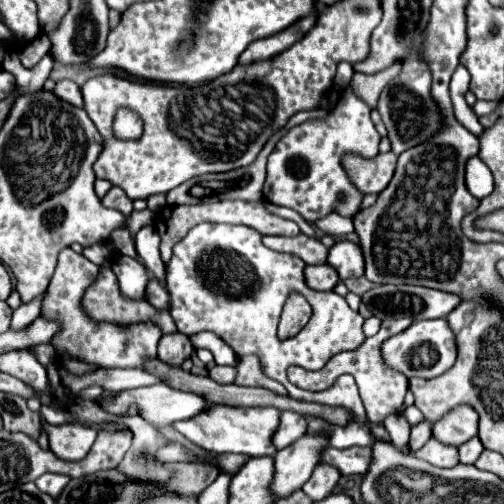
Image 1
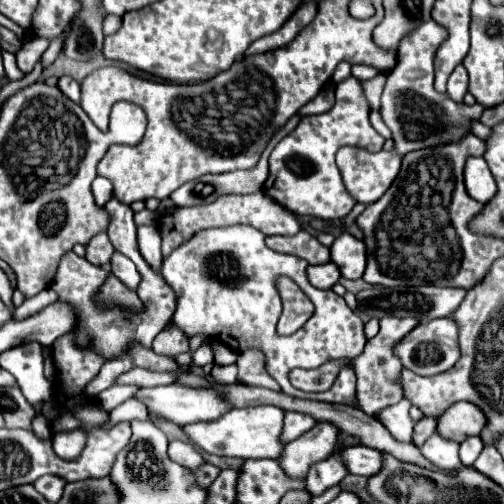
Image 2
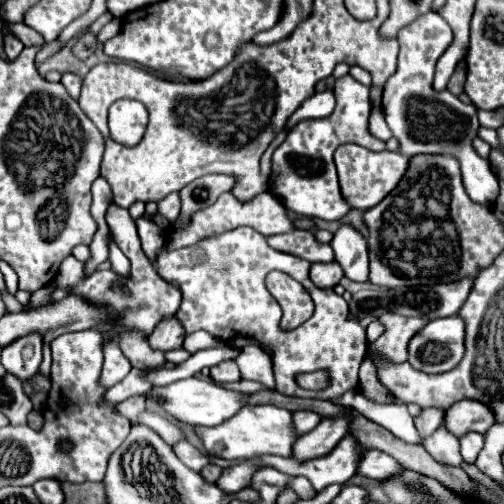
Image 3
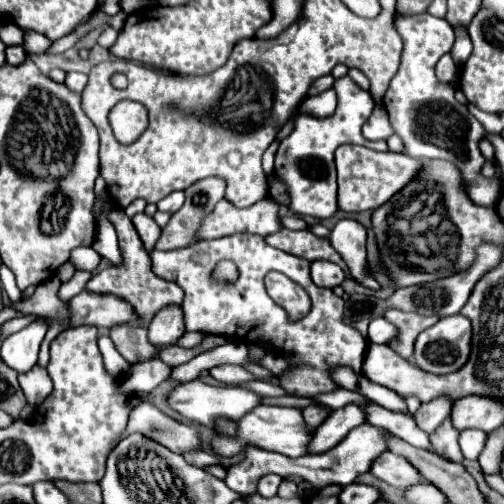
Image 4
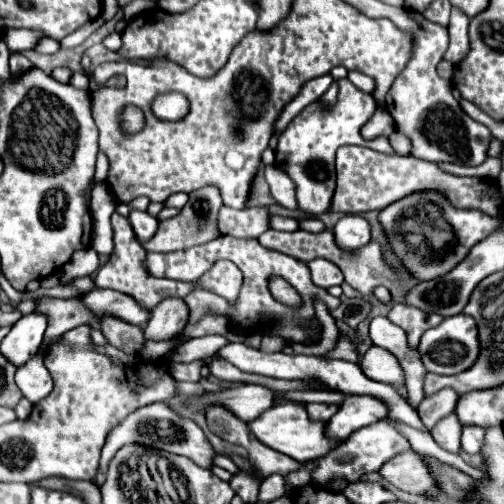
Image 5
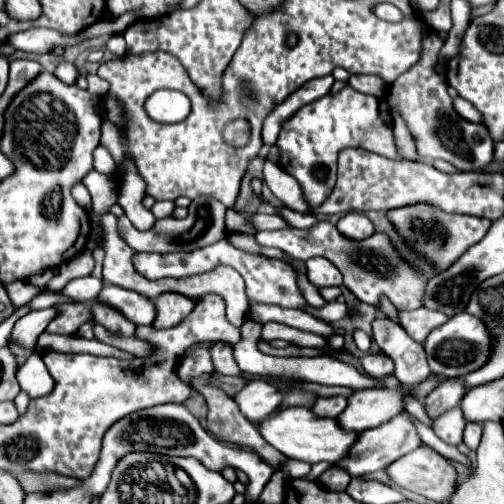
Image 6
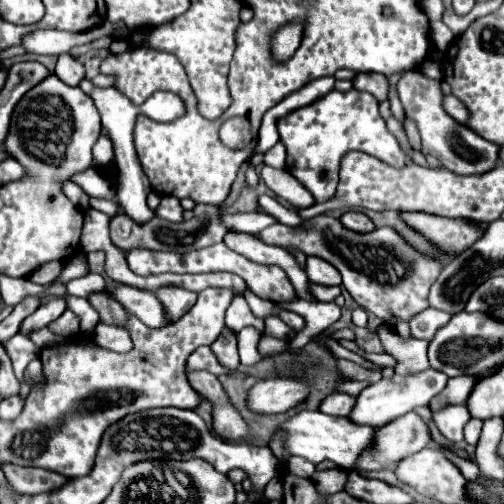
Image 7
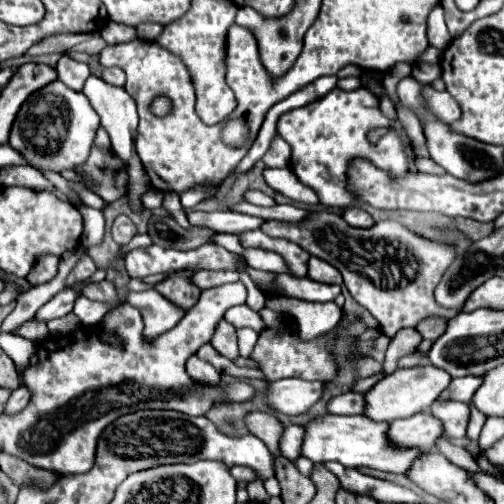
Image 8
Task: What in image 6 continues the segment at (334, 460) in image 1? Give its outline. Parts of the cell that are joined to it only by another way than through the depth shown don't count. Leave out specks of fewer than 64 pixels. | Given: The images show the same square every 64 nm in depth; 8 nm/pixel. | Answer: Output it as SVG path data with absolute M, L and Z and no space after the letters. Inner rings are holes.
M416 448L386 468L392 482L430 500L450 500L456 490L456 470L434 450Z

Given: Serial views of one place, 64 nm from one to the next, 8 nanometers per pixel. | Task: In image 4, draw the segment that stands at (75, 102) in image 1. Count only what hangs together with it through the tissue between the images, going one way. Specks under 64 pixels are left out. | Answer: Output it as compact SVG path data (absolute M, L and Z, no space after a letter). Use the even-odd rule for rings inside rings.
M68 72L68 74L66 74L66 86L68 86L72 92L76 92L76 90L82 92L82 88L85 88L87 81L88 77L86 74L80 74L80 72Z

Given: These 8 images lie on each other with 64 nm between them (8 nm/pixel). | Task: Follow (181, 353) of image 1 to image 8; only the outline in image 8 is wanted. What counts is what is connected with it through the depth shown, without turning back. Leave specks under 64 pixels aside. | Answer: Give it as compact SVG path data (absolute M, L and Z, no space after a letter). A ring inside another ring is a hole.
M174 272L174 274L168 276L168 280L160 282L160 284L156 286L156 290L158 290L166 300L174 302L178 308L190 310L190 308L196 304L198 296L200 296L200 290L198 290L196 286L188 284L188 280L186 280L190 274L192 274L192 272Z

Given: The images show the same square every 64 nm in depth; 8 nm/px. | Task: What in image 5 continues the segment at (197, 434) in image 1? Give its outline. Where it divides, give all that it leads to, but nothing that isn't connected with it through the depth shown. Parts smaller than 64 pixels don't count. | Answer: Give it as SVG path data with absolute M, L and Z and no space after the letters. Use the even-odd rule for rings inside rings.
M288 402L288 404L276 404L268 410L264 410L256 420L248 422L250 432L268 448L282 452L294 460L300 462L308 462L314 458L324 456L326 452L330 452L332 448L336 448L334 442L330 442L324 436L324 422L312 422L308 420L308 414L304 412L302 404L296 402Z

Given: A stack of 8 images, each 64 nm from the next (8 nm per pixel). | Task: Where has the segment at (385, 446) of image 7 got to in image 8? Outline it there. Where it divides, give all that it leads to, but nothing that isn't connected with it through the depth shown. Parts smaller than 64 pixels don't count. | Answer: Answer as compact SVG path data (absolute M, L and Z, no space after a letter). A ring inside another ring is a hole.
M414 414L404 420L394 420L388 428L388 440L396 448L422 448L430 450L436 438L442 436L440 422L432 414Z

